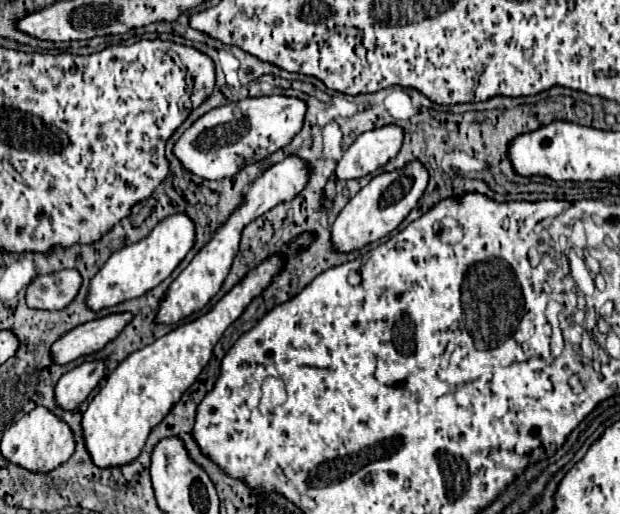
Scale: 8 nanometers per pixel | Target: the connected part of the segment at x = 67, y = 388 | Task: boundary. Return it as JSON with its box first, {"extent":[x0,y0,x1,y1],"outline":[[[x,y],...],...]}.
{"extent":[56,362,104,410],"outline":[[[84,362],[66,372],[56,384],[56,404],[62,410],[78,408],[104,376],[104,362]]]}

